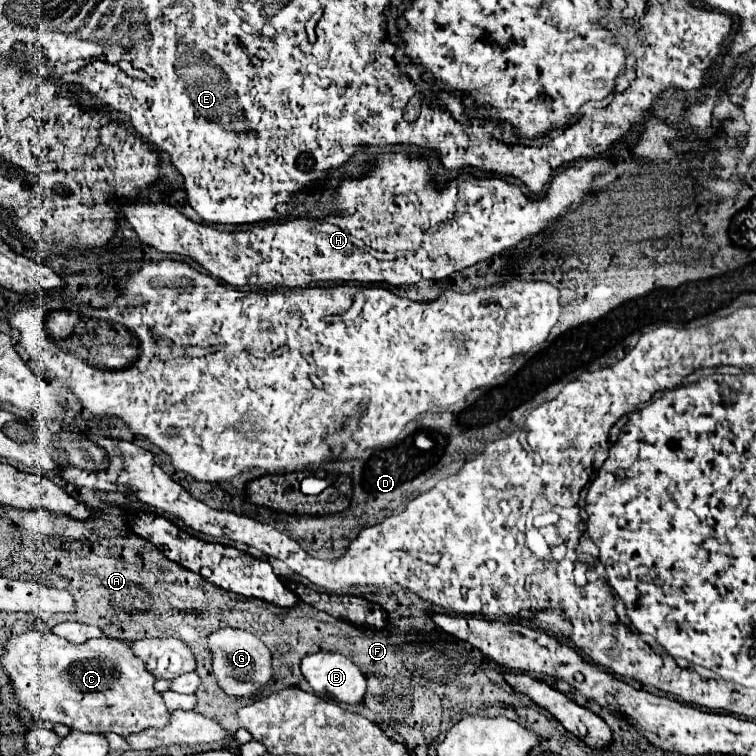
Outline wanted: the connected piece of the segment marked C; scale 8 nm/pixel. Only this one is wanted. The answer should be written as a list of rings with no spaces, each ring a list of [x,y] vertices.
[[[30,631],[8,639],[2,665],[10,681],[14,683],[20,703],[38,721],[64,723],[76,731],[88,731],[88,733],[114,731],[122,737],[128,737],[144,729],[162,729],[162,725],[168,725],[170,721],[170,711],[166,709],[160,693],[154,689],[156,677],[152,677],[152,673],[144,669],[144,663],[138,661],[130,645],[122,639],[100,637],[100,639],[90,639],[82,645],[74,645],[70,641],[64,641],[62,637],[56,637],[50,631],[44,633]]]

